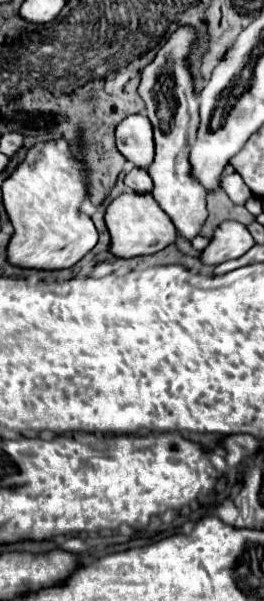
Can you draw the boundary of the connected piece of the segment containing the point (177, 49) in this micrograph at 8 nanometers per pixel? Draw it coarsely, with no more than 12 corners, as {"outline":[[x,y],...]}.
{"outline":[[181,27],[145,67],[153,199],[191,241],[205,189],[189,177],[199,101]]}

